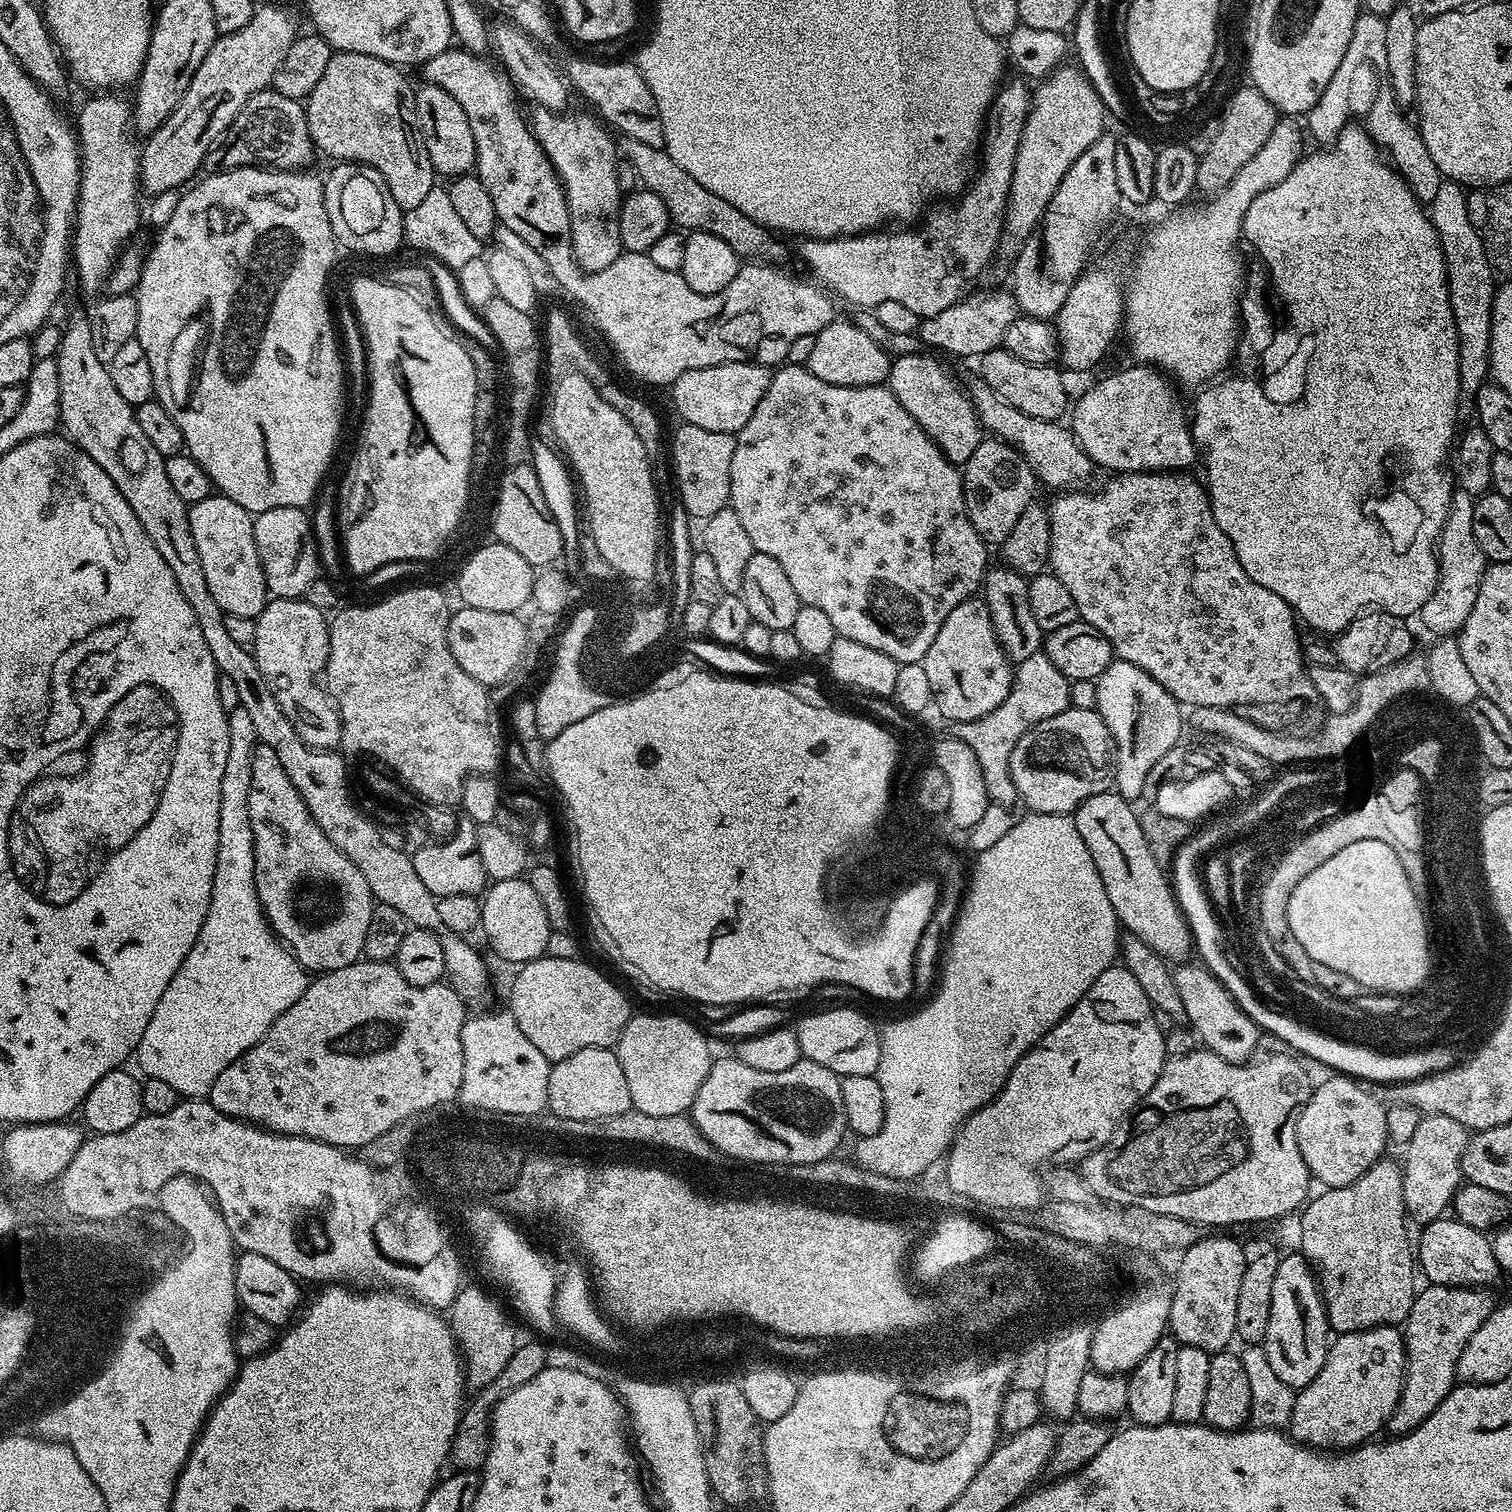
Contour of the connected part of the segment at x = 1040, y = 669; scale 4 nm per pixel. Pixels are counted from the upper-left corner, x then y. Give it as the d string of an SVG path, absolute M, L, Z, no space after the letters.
M1038 651L1026 658L1026 662L1015 665L1012 689L1010 694L1006 694L1006 702L1002 702L998 710L990 710L990 714L977 720L961 720L955 725L955 739L966 742L966 746L974 750L974 758L978 758L988 795L988 805L986 810L982 810L982 818L978 818L976 825L967 833L973 853L990 850L994 842L999 842L1005 834L1010 834L1010 830L1014 830L1019 822L1022 805L1018 790L1010 778L1010 754L1014 746L1018 746L1018 738L1022 738L1026 730L1038 726L1038 722L1046 722L1046 718L1054 718L1054 714L1062 714L1062 710L1070 706L1069 683L1062 670L1058 670L1058 666L1054 666L1054 662L1050 662L1043 651Z

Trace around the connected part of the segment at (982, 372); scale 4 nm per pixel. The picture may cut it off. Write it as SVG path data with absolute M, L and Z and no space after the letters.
M1003 346L996 347L979 357L978 375L1002 398L1002 402L1010 402L1014 410L1022 410L1022 414L1030 414L1030 418L1043 420L1060 420L1069 411L1070 396L1064 389L1064 380L1060 377L1061 369L1052 364L1032 365L1015 357Z

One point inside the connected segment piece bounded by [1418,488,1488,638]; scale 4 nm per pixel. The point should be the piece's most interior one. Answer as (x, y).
(1462, 565)

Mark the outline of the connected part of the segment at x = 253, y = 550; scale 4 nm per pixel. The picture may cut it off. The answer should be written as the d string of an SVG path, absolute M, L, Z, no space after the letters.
M219 494L207 496L188 510L190 534L194 534L194 546L198 546L198 558L202 558L202 570L206 574L206 586L214 594L214 602L229 616L255 618L267 606L270 593L258 558L258 546L254 542L253 513L238 502Z

